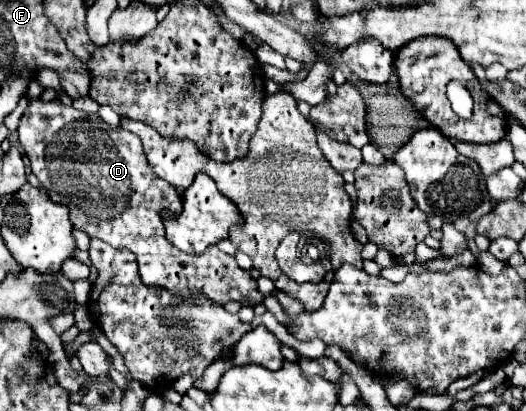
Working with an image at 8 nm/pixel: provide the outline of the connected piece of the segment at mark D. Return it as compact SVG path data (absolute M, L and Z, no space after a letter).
M54 100L39 103L31 101L23 113L17 127L19 141L51 201L71 211L75 229L85 231L89 237L99 237L117 249L125 247L135 253L141 281L157 285L177 299L195 301L197 297L205 297L217 305L225 305L227 301L251 297L255 303L261 303L263 295L257 291L255 279L235 263L235 257L225 255L217 247L201 255L187 255L167 241L160 213L163 206L172 202L172 206L178 206L179 214L181 196L175 187L151 171L137 135L121 127L111 129L97 113L77 111Z

